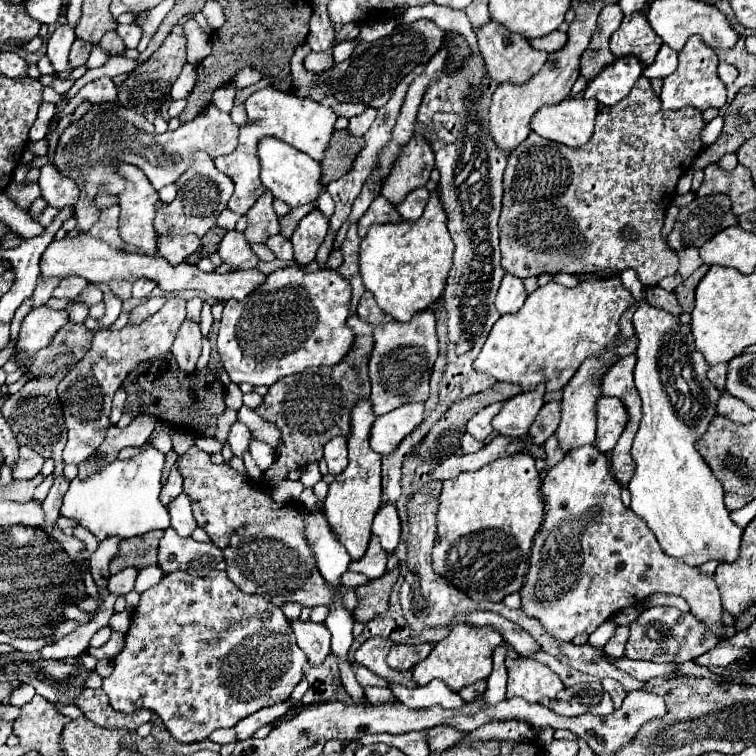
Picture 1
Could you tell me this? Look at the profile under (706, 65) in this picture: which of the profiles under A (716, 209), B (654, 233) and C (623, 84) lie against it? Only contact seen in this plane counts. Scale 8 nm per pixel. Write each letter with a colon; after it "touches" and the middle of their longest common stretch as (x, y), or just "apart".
A: apart
B: touches (677, 108)
C: apart

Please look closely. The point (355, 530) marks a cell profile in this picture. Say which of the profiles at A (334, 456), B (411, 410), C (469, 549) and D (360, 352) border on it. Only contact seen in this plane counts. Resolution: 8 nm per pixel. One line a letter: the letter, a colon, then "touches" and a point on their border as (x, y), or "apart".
A: touches (347, 457)
B: touches (369, 442)
C: apart
D: touches (351, 413)

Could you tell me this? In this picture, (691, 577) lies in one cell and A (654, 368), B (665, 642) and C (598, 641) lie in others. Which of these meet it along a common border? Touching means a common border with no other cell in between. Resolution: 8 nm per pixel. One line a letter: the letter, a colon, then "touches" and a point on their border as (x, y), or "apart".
A: touches (658, 541)
B: touches (705, 625)
C: touches (599, 625)

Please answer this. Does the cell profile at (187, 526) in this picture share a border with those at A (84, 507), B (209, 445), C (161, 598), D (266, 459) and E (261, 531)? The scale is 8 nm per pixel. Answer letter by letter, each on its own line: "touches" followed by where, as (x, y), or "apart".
A: touches (169, 516)
B: apart
C: apart
D: apart
E: touches (191, 507)

